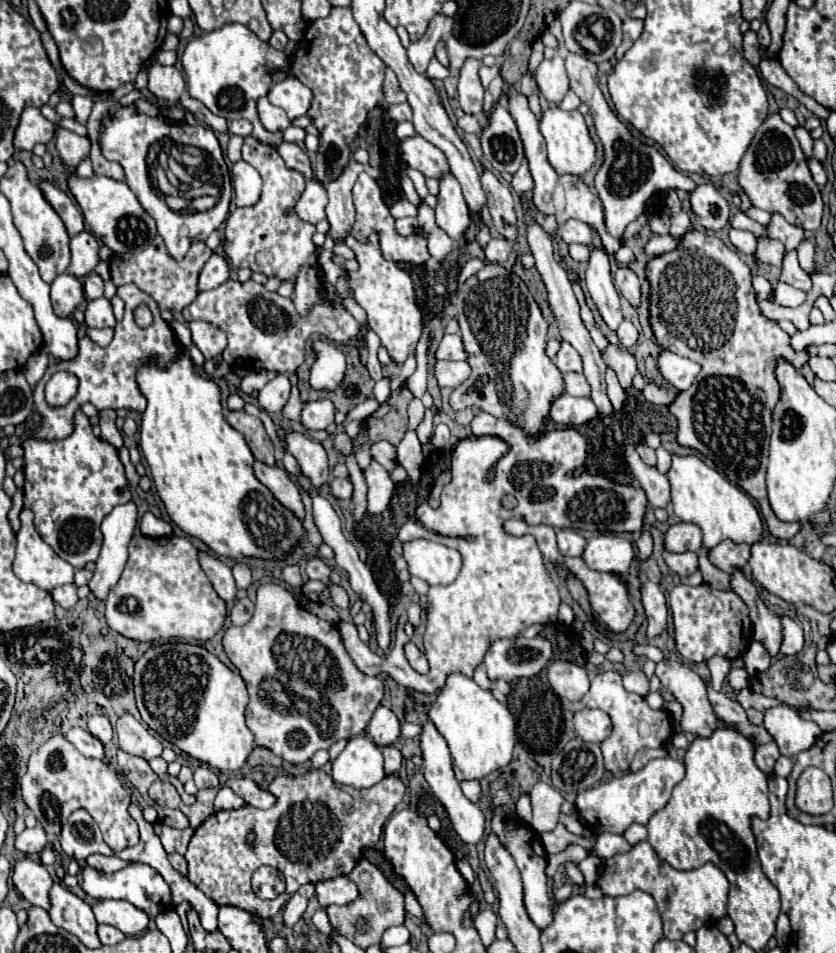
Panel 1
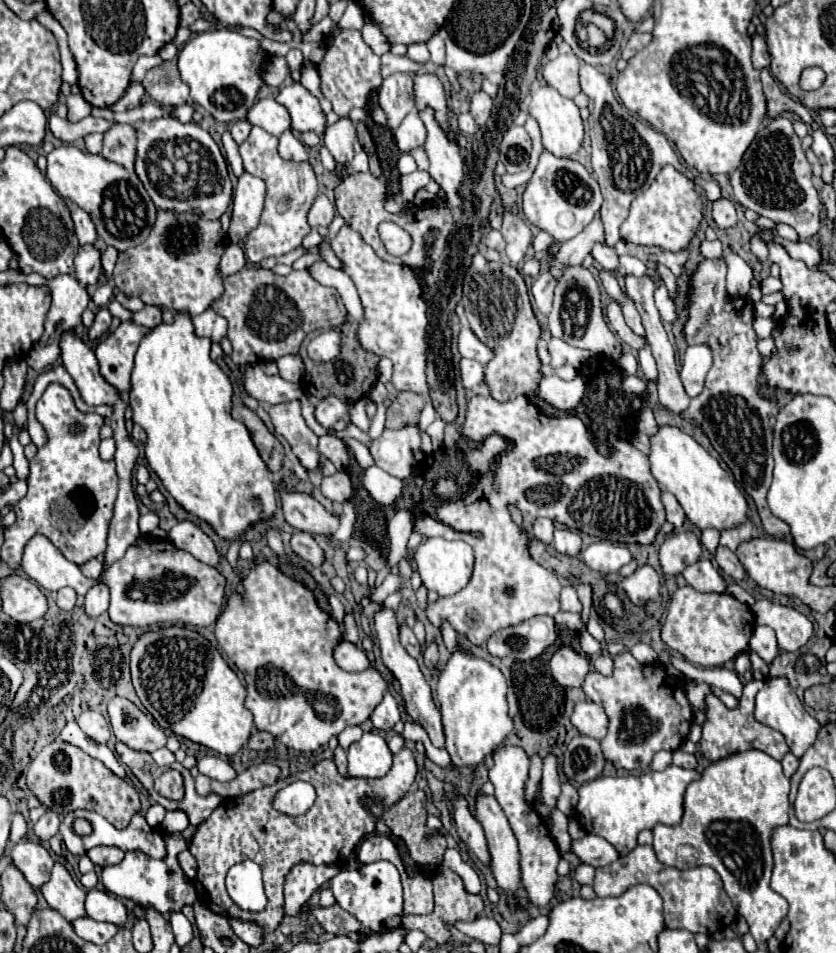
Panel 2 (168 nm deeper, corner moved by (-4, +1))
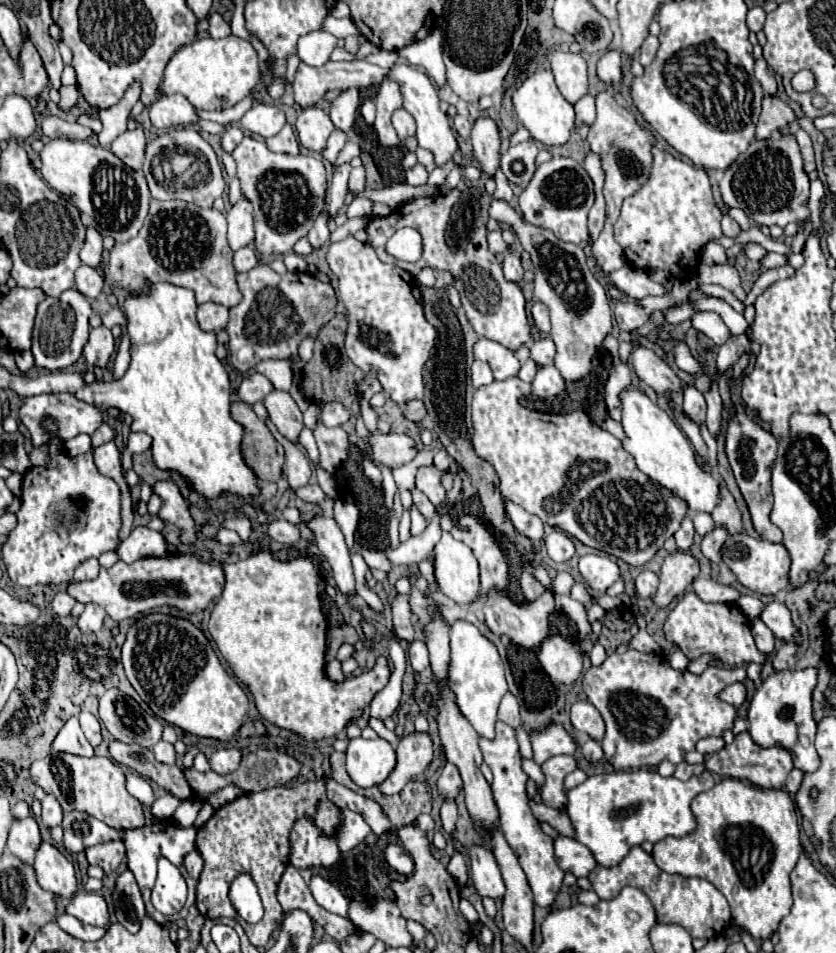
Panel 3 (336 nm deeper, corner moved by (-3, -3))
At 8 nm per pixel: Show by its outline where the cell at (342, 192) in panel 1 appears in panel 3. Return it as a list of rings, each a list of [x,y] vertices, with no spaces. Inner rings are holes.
[[[349,88],[347,92],[343,92],[341,96],[335,98],[335,104],[331,104],[331,122],[335,124],[337,130],[349,132],[353,128],[357,106],[359,106],[357,88]]]

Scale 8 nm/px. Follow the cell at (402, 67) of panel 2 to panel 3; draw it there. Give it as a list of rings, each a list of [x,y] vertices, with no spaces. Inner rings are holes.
[[[355,60],[355,62],[327,62],[321,68],[315,68],[315,66],[309,66],[309,64],[301,62],[297,72],[295,72],[295,80],[293,80],[291,88],[293,88],[295,102],[299,106],[307,108],[307,106],[317,104],[323,98],[323,94],[327,90],[331,90],[331,88],[369,88],[369,86],[379,86],[385,80],[387,74],[389,74],[387,68],[381,68],[381,66],[363,62],[363,60]]]

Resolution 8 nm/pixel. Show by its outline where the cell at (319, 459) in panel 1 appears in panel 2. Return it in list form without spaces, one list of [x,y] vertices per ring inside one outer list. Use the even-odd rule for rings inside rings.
[[[284,402],[284,404],[274,404],[268,410],[274,430],[282,434],[294,454],[300,458],[302,466],[306,470],[316,470],[320,464],[320,454],[318,454],[318,436],[306,426],[302,414],[300,414],[300,402]]]

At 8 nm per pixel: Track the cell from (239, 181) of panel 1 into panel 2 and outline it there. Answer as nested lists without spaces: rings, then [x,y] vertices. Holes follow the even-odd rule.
[[[242,174],[238,178],[234,196],[232,196],[232,220],[230,220],[230,242],[238,244],[256,228],[260,222],[260,212],[264,206],[266,186],[260,178],[252,174]]]

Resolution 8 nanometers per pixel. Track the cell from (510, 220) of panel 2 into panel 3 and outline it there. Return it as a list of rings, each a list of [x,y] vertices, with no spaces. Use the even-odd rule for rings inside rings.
[[[509,246],[507,252],[505,252],[505,258],[503,258],[503,272],[505,272],[505,278],[507,278],[507,280],[521,284],[521,280],[523,280],[523,268],[521,268],[519,254],[515,252],[515,246]]]

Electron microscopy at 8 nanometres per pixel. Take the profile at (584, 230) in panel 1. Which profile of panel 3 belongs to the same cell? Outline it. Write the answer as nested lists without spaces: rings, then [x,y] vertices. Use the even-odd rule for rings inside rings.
[[[625,264],[623,268],[619,270],[613,270],[609,274],[609,280],[621,290],[625,292],[627,296],[633,296],[633,298],[643,298],[643,296],[659,296],[665,292],[663,286],[655,284],[653,280],[647,280],[647,274],[643,270],[637,270],[629,264]]]

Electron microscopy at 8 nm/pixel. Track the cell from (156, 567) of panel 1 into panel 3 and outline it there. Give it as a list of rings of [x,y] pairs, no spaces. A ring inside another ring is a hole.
[[[175,552],[163,558],[141,558],[131,564],[119,560],[109,568],[101,568],[95,580],[71,580],[65,586],[65,592],[77,602],[95,602],[103,606],[115,622],[121,622],[139,614],[145,616],[149,612],[165,612],[171,608],[187,614],[203,612],[213,600],[221,596],[223,584],[225,576],[219,566],[203,564],[189,552]]]

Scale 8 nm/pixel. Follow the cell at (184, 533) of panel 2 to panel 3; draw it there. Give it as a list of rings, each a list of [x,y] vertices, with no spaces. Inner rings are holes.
[[[157,482],[153,486],[153,492],[159,494],[159,498],[163,500],[163,506],[159,510],[159,518],[167,520],[171,524],[175,524],[179,528],[179,544],[183,546],[193,546],[197,540],[197,526],[195,520],[189,514],[189,506],[183,500],[179,488],[173,482]]]

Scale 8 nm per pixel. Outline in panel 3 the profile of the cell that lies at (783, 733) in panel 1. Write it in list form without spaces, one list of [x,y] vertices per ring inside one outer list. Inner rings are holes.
[[[815,668],[775,672],[767,680],[763,680],[761,688],[755,692],[749,704],[749,734],[753,736],[753,740],[763,748],[783,746],[791,752],[795,768],[803,772],[815,772],[819,768],[819,756],[813,746],[817,724],[811,716],[811,692],[815,684]],[[801,722],[807,722],[807,728],[801,726]]]

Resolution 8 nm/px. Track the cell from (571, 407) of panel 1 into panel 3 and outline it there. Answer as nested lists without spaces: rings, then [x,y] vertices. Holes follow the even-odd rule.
[[[541,366],[533,380],[533,392],[539,398],[553,398],[565,394],[565,380],[555,366]]]

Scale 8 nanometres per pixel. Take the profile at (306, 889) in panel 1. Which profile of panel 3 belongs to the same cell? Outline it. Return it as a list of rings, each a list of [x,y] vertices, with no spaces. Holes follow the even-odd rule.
[[[297,820],[291,832],[289,862],[295,868],[329,868],[341,858],[335,838],[319,836],[319,830],[309,820]]]

